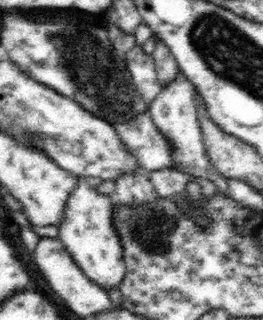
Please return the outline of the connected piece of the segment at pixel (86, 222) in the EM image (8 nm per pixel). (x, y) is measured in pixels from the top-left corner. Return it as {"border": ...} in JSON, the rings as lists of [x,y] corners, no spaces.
{"border":[[[79,177],[76,184],[64,201],[64,208],[60,214],[58,237],[75,261],[75,264],[83,271],[83,274],[105,293],[113,288],[118,288],[127,272],[121,237],[115,229],[115,210],[117,203],[107,194],[99,194],[96,191],[97,181],[90,178]]]}

